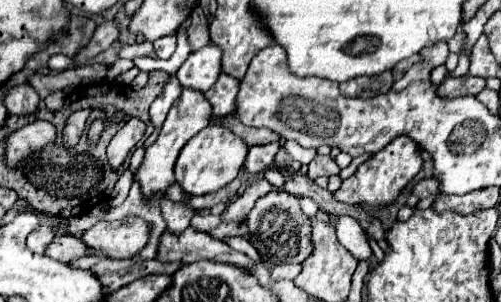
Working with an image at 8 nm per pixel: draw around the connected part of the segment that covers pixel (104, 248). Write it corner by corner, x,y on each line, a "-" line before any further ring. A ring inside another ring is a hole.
132,216
122,222
98,222
94,228
86,230
80,240
92,256
128,260
140,254
148,242
148,234
148,224
142,218

